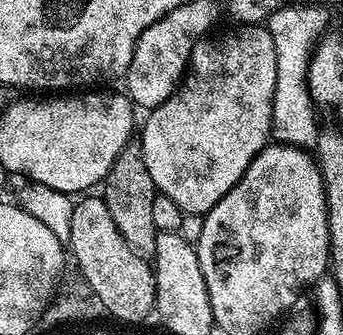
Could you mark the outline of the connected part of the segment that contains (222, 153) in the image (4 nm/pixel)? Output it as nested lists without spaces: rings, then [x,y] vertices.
[[[240,25],[237,29],[199,41],[179,89],[150,111],[147,123],[141,126],[145,168],[153,176],[156,191],[169,196],[184,214],[208,214],[245,176],[245,168],[271,138],[277,48],[273,48],[266,25]]]

